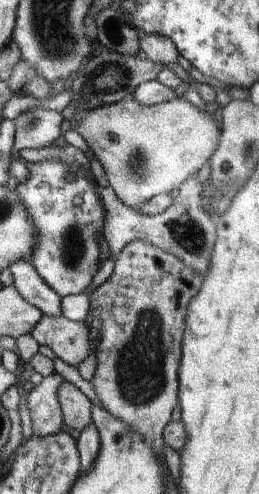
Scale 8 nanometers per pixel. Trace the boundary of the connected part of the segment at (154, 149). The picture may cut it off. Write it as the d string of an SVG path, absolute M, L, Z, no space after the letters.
M182 97L154 105L140 105L140 101L127 98L98 107L77 120L77 131L101 162L110 187L139 212L157 195L181 189L190 175L212 160L221 145L221 130L213 114L200 111Z

